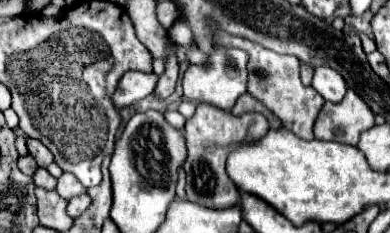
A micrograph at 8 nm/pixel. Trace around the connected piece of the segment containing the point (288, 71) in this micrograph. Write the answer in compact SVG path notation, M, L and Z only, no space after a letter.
M222 32L216 34L216 44L244 50L248 54L248 94L260 100L270 112L274 112L282 120L284 128L296 134L298 138L304 138L304 140L314 138L312 126L324 104L324 98L320 98L314 88L308 88L300 82L300 70L298 70L300 60L296 56L282 56L262 46L256 46L254 42L246 42L242 38L234 38Z

